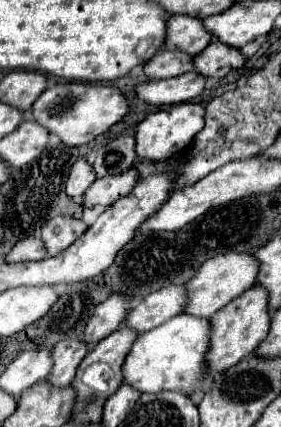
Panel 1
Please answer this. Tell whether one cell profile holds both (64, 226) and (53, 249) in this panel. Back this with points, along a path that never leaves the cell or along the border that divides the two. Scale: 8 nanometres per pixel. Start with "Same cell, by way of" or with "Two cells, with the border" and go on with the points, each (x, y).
Same cell, by way of (58, 245)

